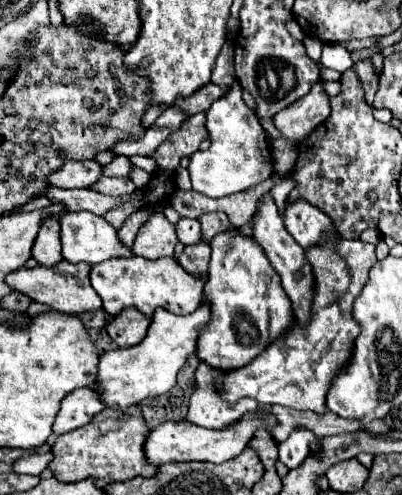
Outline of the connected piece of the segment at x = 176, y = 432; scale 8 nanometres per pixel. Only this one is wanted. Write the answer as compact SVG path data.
M248 412L244 414L238 422L230 424L224 430L212 430L212 428L202 428L198 424L180 420L180 422L164 422L158 428L154 428L148 436L146 442L146 454L148 460L158 464L166 464L166 462L190 462L190 460L200 460L200 462L214 462L214 464L222 464L226 460L232 460L236 456L242 454L242 450L248 446L248 442L252 440L252 436L258 430L272 430L274 426L278 426L276 418L272 414L264 414L264 412Z

